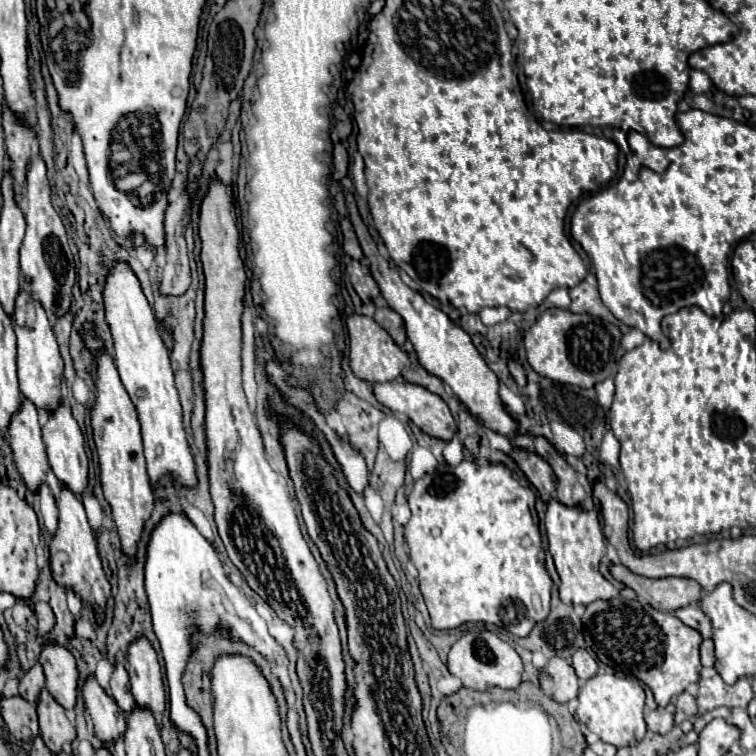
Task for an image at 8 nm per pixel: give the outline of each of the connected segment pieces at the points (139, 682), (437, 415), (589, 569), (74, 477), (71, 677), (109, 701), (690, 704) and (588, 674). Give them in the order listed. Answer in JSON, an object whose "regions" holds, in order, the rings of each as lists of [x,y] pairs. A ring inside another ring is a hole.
{"regions":[[[[137,638],[129,646],[127,672],[131,680],[131,694],[141,710],[151,710],[153,714],[165,710],[165,690],[161,680],[161,666],[157,654],[149,640]]],[[[393,380],[393,382],[385,382],[385,384],[379,384],[379,382],[373,384],[373,392],[375,392],[375,398],[379,404],[387,406],[391,412],[405,414],[415,426],[419,426],[429,436],[435,436],[441,440],[451,440],[457,434],[457,426],[455,426],[449,406],[437,394],[425,390],[423,386],[417,386],[417,384],[411,384],[405,380],[403,382]]],[[[551,500],[547,504],[545,530],[549,538],[549,552],[555,560],[555,568],[561,578],[559,592],[565,604],[587,606],[595,600],[611,600],[619,596],[619,590],[613,584],[609,584],[599,572],[599,564],[607,554],[607,544],[601,532],[597,510],[583,510],[577,506],[569,508],[557,500]]],[[[61,404],[61,408],[57,408],[57,412],[47,416],[47,422],[43,424],[43,442],[47,446],[47,456],[49,456],[49,464],[53,474],[57,476],[57,480],[69,488],[75,496],[81,496],[87,488],[87,474],[89,474],[89,458],[85,454],[85,442],[83,442],[83,434],[79,430],[79,424],[75,422],[71,408]]],[[[49,642],[43,646],[39,662],[45,670],[49,694],[65,710],[73,710],[75,702],[77,702],[77,680],[79,680],[79,672],[77,672],[73,654],[65,648]]],[[[89,676],[83,686],[83,698],[87,712],[93,720],[95,736],[103,744],[113,744],[115,740],[123,738],[127,728],[127,718],[121,712],[121,708],[115,704],[115,700],[105,694],[105,690],[97,684],[93,676]]],[[[683,692],[683,694],[677,696],[675,708],[677,708],[677,712],[675,712],[675,724],[681,724],[683,720],[697,716],[697,702],[695,702],[695,698],[689,692]]],[[[583,648],[573,654],[573,662],[571,664],[575,668],[577,678],[581,678],[581,680],[589,680],[589,678],[593,678],[597,674],[597,662]]]]}

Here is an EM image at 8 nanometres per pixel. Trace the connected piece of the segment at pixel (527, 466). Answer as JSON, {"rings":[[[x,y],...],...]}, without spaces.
{"rings":[[[513,448],[513,452],[509,456],[519,464],[523,474],[537,488],[543,502],[549,502],[555,492],[555,486],[557,486],[557,478],[553,474],[551,466],[541,456],[533,454],[529,450],[523,450],[523,448]]]}

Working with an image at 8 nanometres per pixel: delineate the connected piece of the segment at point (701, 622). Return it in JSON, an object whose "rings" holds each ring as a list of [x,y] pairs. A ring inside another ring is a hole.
{"rings":[[[691,604],[691,606],[687,606],[687,608],[681,608],[681,610],[675,612],[675,616],[677,616],[681,622],[685,622],[687,626],[699,630],[703,638],[711,638],[711,636],[713,636],[711,622],[709,622],[709,618],[705,616],[705,612],[701,610],[699,604]]]}

